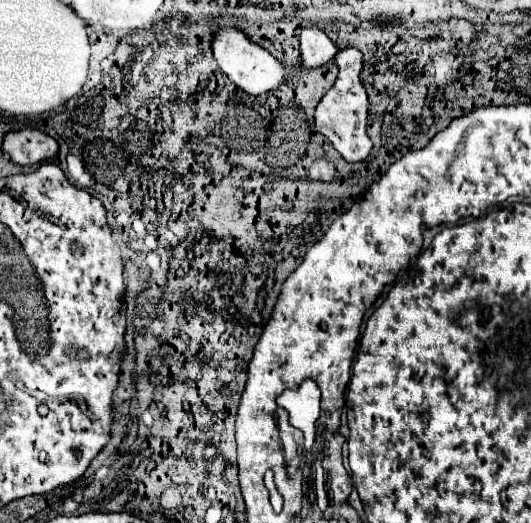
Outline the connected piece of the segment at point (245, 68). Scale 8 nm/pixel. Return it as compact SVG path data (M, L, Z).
M220 29L212 39L212 51L218 67L228 75L230 81L234 81L234 85L238 85L248 95L262 95L266 91L278 89L286 79L288 69L270 51L252 43L238 29Z

